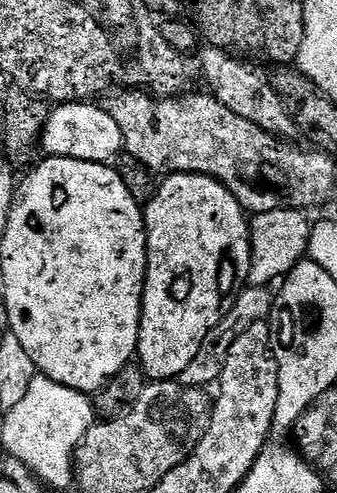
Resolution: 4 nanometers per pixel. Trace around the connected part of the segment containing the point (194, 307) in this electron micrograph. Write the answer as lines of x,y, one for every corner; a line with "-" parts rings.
170,175
162,178
162,180
161,188
154,193
153,200
149,204
146,202
143,207
146,230
145,248
149,250
149,262
145,265
145,291
141,294
141,328
137,338
136,358
139,363
141,359
140,370
150,380
173,381
183,373
183,369
190,365
191,361
195,360
195,355
199,353
204,338
219,325
222,316
227,310
227,301
234,298
235,292
239,287
237,282
248,276
249,267
253,264
253,240
251,238
251,223
247,218
245,208
217,179
212,179
206,175

